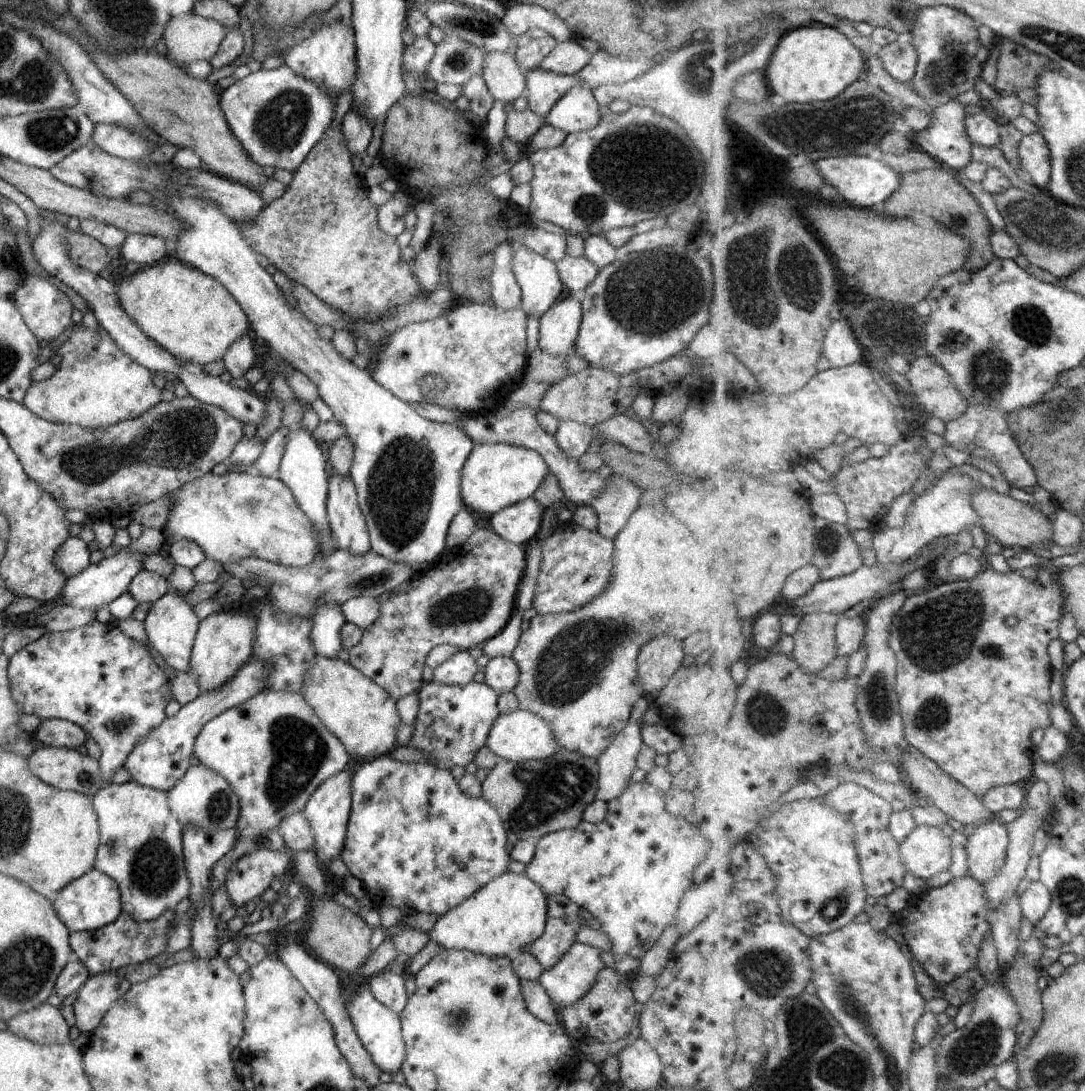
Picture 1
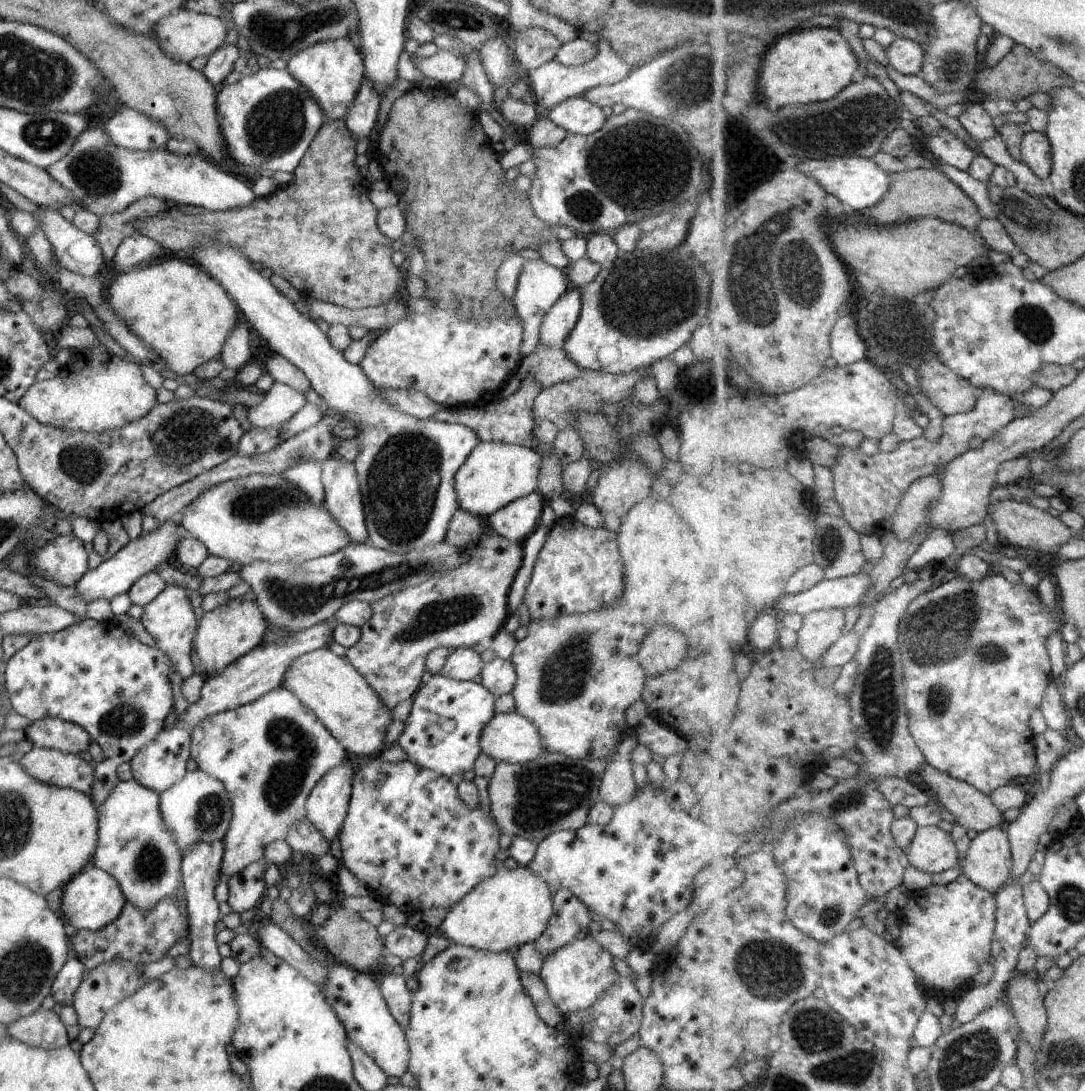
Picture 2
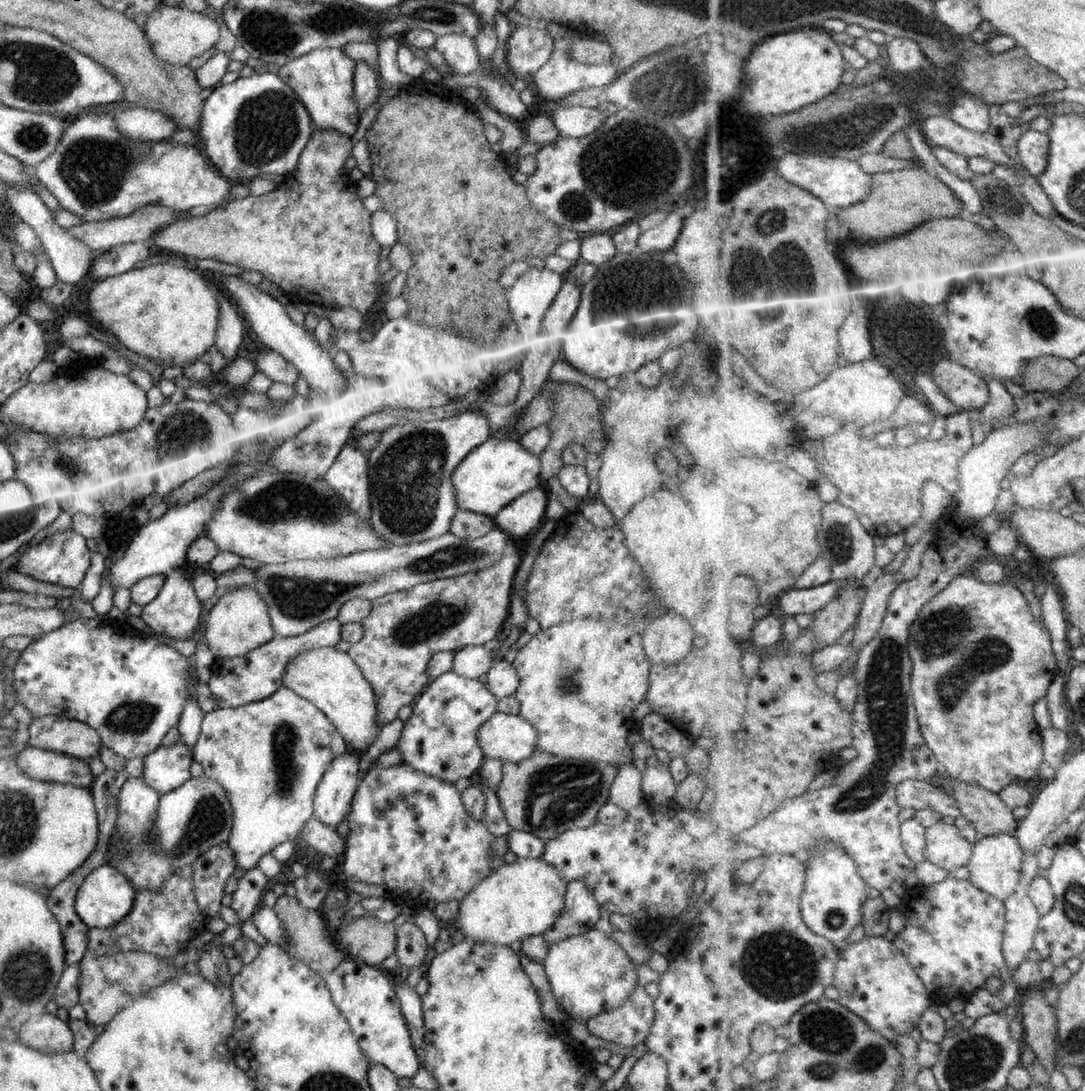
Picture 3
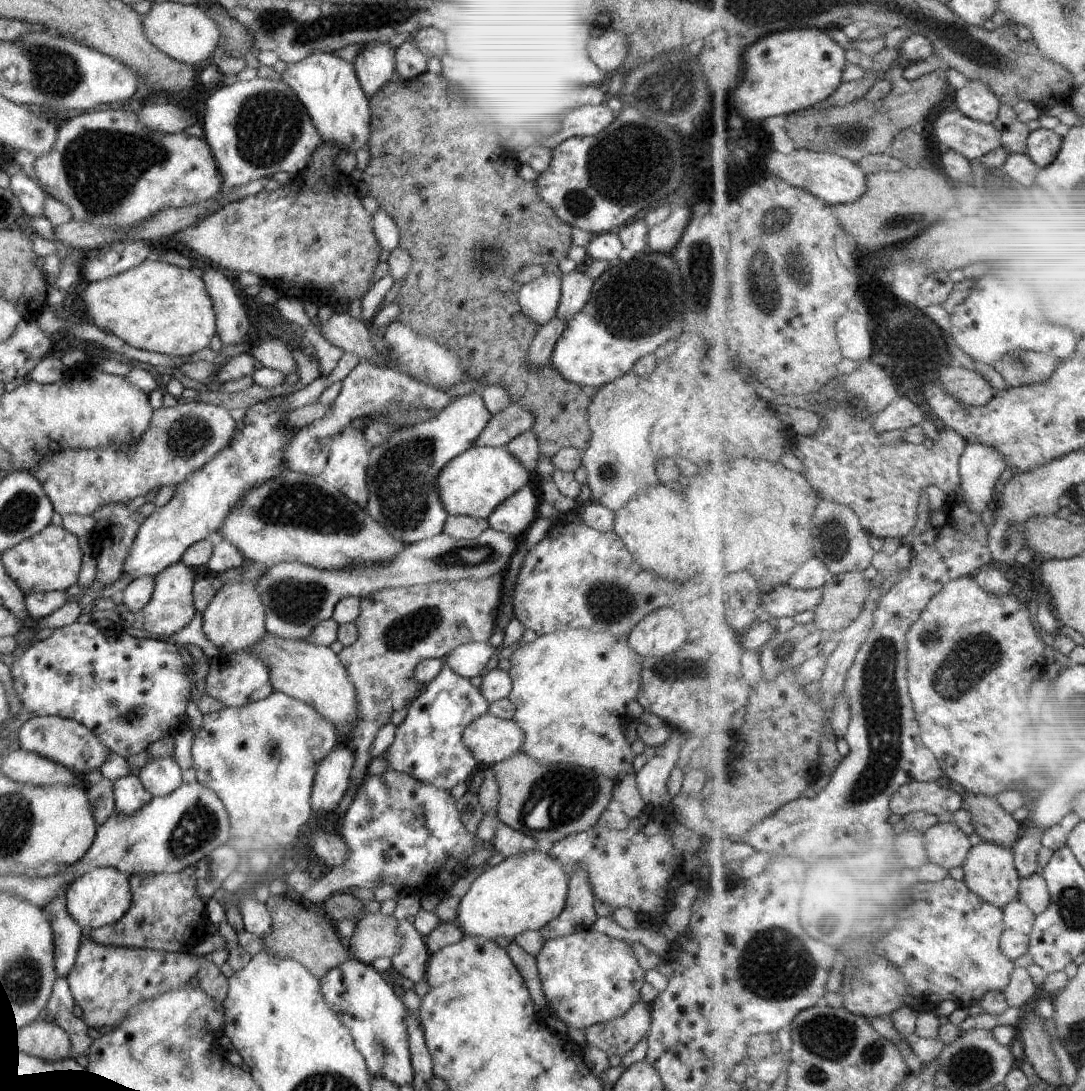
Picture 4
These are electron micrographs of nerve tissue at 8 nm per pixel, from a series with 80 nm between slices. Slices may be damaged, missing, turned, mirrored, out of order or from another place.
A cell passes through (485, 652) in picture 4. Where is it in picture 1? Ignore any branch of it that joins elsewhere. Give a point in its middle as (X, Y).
(460, 669)

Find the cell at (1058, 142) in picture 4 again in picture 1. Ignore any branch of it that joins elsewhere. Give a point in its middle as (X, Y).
(1036, 157)

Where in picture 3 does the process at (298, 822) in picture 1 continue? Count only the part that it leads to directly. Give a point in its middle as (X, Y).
(323, 839)

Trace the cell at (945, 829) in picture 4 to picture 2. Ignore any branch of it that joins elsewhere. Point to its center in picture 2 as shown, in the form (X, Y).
(933, 850)

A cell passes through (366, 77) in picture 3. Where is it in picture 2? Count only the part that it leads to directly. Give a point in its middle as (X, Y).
(362, 115)

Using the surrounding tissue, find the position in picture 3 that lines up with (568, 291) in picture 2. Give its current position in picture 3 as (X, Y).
(562, 292)

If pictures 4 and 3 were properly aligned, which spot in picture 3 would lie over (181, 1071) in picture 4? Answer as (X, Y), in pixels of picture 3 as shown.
(187, 1070)

